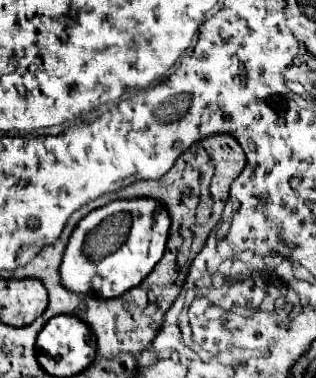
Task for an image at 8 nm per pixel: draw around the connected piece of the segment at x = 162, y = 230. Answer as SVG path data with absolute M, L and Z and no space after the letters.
M122 199L122 201L112 201L100 209L94 209L84 219L80 219L80 223L76 225L76 229L68 239L60 263L60 283L64 283L64 287L68 287L72 293L78 295L92 293L100 299L120 297L132 287L140 285L142 279L146 279L148 273L154 269L154 265L162 259L168 241L168 231L170 231L170 215L164 209L164 205L158 203L156 199Z

